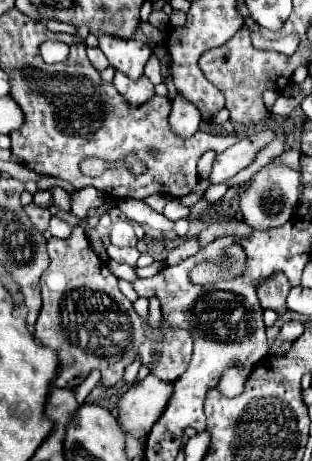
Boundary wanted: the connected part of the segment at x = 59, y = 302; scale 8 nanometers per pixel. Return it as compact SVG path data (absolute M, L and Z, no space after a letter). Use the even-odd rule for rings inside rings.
M75 227L67 239L51 237L47 253L51 263L41 277L43 307L35 323L35 339L39 345L57 351L59 371L53 379L55 387L75 389L91 369L99 369L103 383L111 387L137 355L163 381L177 381L185 373L193 355L193 337L183 329L169 329L167 325L163 325L161 337L153 335L149 325L143 325L133 311L131 301L119 291L117 277L91 249L83 227ZM155 349L161 355L157 363L153 361Z

